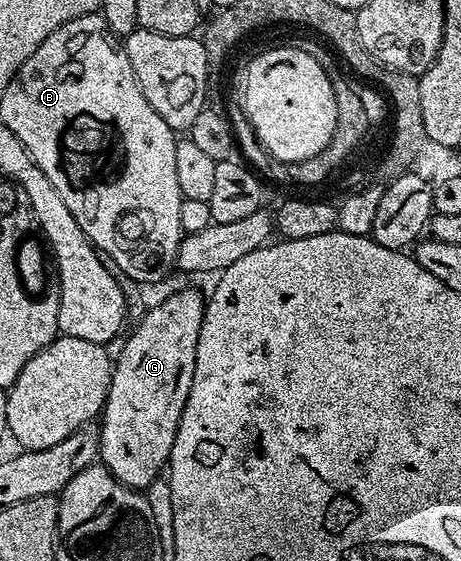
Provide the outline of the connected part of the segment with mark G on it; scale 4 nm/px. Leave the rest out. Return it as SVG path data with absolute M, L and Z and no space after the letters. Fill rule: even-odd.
M185 287L182 291L167 296L162 303L155 304L142 317L141 324L130 333L129 340L121 347L121 352L115 355L110 389L106 395L104 410L99 416L99 459L123 485L134 489L150 487L166 470L169 454L175 445L175 433L179 429L183 405L187 401L187 393L191 389L195 373L195 353L206 302L206 296L200 295L193 287Z

